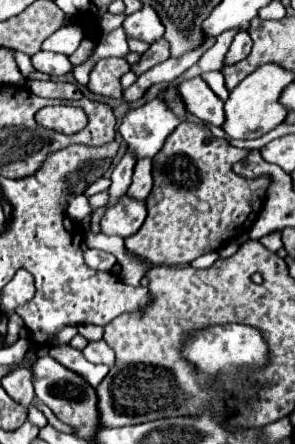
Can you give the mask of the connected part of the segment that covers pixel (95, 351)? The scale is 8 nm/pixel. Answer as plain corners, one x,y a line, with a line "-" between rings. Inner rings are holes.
101,339
101,341
91,341
85,349
83,349
83,355
87,361
91,363
105,363
105,365
113,365
115,363
115,353
113,349

